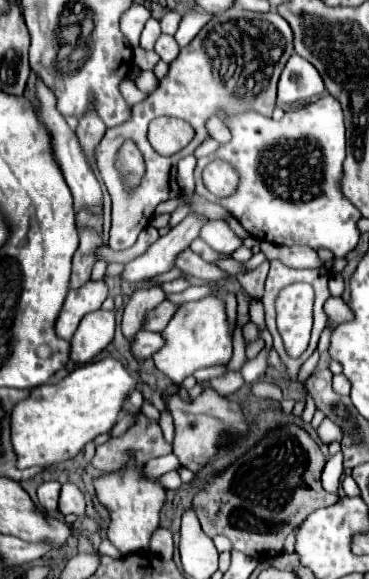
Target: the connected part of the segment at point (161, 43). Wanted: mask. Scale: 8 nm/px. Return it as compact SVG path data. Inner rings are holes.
M161 34L161 38L159 38L157 44L155 44L155 52L161 56L163 62L169 64L169 62L173 62L173 60L177 58L177 54L179 54L179 46L177 46L177 42L175 42L173 36Z

